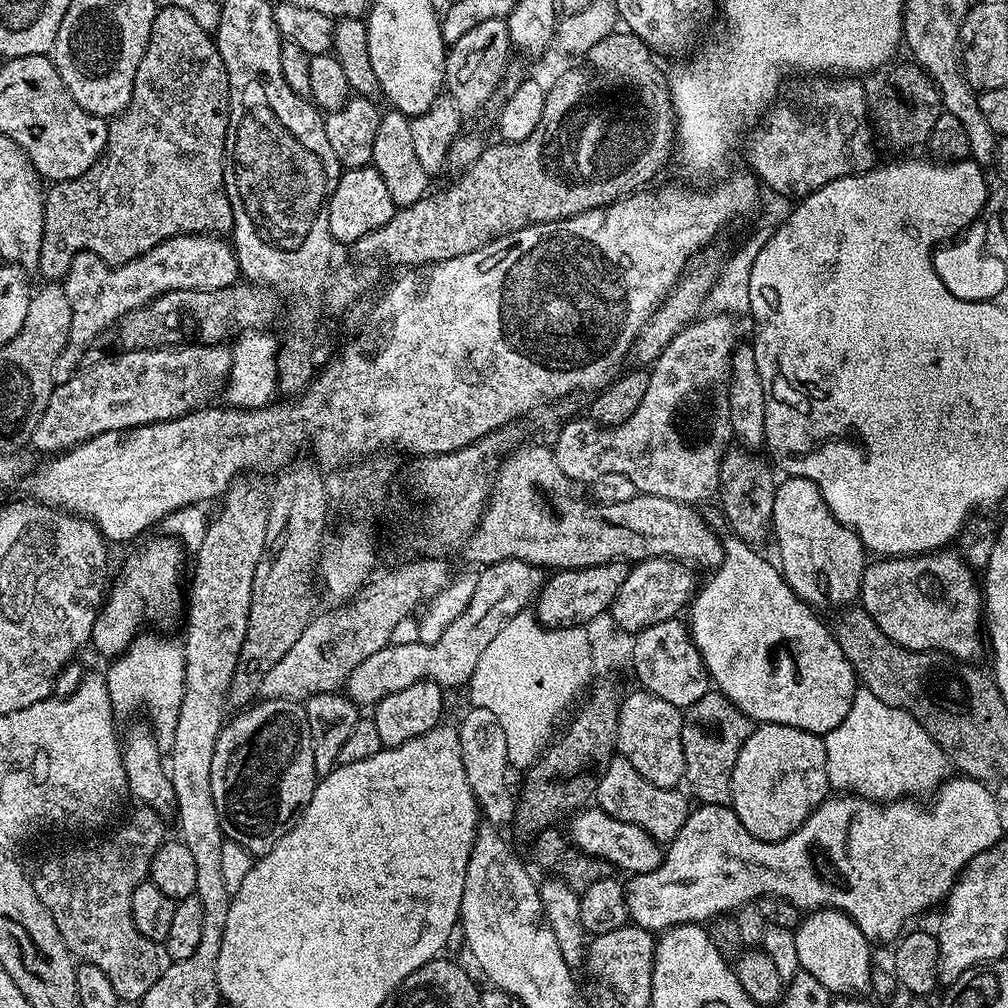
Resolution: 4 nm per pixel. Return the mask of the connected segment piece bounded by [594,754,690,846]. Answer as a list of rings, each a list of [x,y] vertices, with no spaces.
[[[617,754],[600,775],[594,800],[603,812],[610,814],[610,818],[642,826],[642,830],[646,830],[646,834],[650,834],[657,844],[667,846],[672,843],[678,830],[682,830],[690,811],[689,797],[681,792],[676,788],[659,788],[646,782],[646,778],[642,778],[642,774],[638,774],[638,770],[634,770],[624,756]]]

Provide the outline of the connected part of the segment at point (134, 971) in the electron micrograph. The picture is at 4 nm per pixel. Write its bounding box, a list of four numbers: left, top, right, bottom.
[31,806,166,1002]

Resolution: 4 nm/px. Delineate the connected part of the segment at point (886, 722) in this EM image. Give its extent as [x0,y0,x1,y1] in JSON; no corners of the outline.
[823,687,949,802]

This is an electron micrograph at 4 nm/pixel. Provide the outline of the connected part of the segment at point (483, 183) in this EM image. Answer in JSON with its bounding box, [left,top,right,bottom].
[354,30,676,266]

